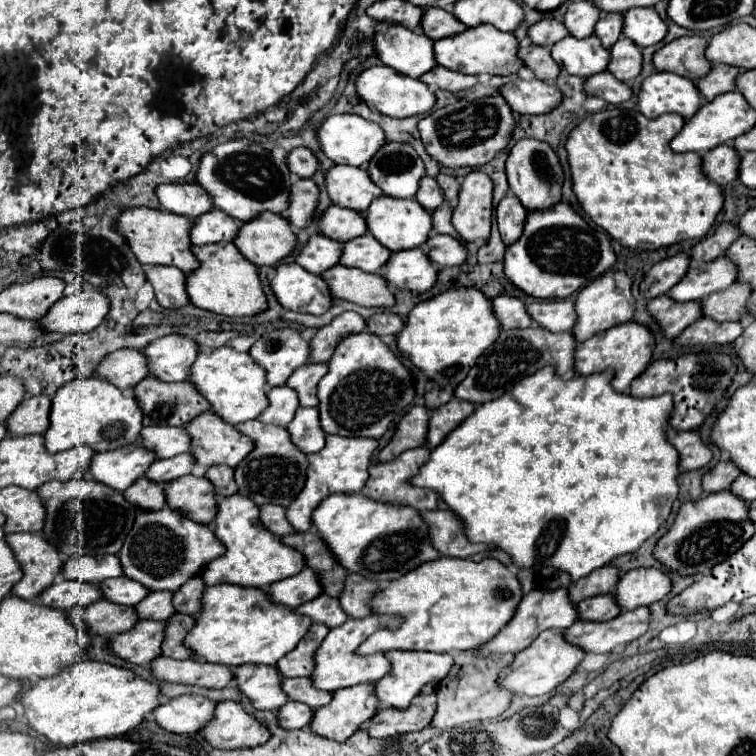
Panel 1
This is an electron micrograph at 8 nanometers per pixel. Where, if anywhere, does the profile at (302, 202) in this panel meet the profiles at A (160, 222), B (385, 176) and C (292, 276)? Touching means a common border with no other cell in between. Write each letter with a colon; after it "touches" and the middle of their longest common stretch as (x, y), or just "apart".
A: apart
B: apart
C: apart

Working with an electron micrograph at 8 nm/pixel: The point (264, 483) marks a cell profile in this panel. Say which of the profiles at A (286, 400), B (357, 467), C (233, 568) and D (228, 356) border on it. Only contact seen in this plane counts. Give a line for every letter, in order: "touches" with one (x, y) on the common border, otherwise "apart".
A: touches (270, 423)
B: touches (304, 483)
C: touches (249, 499)
D: touches (245, 421)

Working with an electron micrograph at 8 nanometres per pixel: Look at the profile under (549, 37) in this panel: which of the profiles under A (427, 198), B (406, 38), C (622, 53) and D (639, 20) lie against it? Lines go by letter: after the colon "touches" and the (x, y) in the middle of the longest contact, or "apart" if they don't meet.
A: apart
B: apart
C: apart
D: apart

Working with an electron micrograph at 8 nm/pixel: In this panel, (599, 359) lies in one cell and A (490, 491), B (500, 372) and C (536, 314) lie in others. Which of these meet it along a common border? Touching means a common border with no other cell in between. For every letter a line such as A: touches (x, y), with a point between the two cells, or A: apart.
A: touches (610, 379)
B: touches (574, 358)
C: apart

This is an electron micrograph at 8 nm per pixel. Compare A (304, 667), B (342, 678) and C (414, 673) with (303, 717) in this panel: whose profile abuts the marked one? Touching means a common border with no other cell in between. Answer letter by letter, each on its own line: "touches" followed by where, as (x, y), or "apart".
A: apart
B: apart
C: apart

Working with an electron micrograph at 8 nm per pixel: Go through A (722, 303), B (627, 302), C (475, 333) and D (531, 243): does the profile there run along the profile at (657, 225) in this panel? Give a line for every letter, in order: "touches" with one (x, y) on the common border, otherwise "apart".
A: apart
B: apart
C: apart
D: touches (604, 230)

